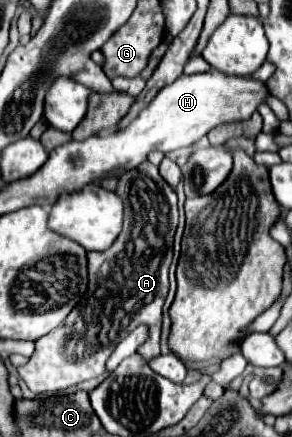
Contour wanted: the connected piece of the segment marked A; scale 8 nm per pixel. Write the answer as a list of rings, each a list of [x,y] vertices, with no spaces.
[[[149,161],[141,163],[137,169],[127,171],[119,177],[119,185],[115,191],[125,205],[125,221],[123,221],[123,231],[117,237],[117,241],[107,249],[107,251],[91,251],[89,253],[89,287],[87,293],[83,295],[83,299],[77,303],[77,307],[73,307],[73,311],[69,313],[69,317],[63,321],[61,327],[57,327],[57,331],[37,339],[37,349],[31,355],[31,359],[17,367],[19,377],[27,383],[27,387],[35,393],[35,395],[43,395],[43,393],[57,393],[63,389],[69,389],[73,385],[79,385],[83,381],[89,381],[93,377],[99,377],[103,373],[107,373],[107,369],[103,369],[103,365],[107,363],[109,355],[113,353],[113,349],[117,347],[117,343],[127,337],[127,333],[137,327],[139,323],[147,323],[151,329],[149,341],[145,345],[141,345],[139,353],[145,361],[155,359],[157,355],[161,355],[159,349],[159,335],[161,335],[161,313],[163,313],[163,303],[169,291],[169,281],[167,281],[167,273],[169,273],[169,265],[171,265],[171,257],[173,257],[173,235],[177,229],[177,195],[175,191],[163,181],[163,177],[159,175],[157,167],[153,167]]]

